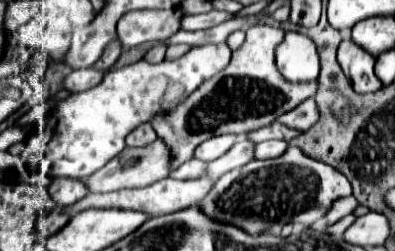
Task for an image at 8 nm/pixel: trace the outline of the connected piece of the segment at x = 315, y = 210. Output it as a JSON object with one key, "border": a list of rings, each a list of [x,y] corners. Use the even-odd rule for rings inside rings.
{"border":[[[289,147],[277,159],[251,161],[243,169],[223,175],[215,189],[199,203],[199,207],[215,221],[239,225],[251,235],[269,231],[275,223],[303,223],[305,227],[321,219],[335,199],[351,195],[347,177],[323,161],[307,157],[299,147]],[[271,211],[271,221],[269,221]]]}

